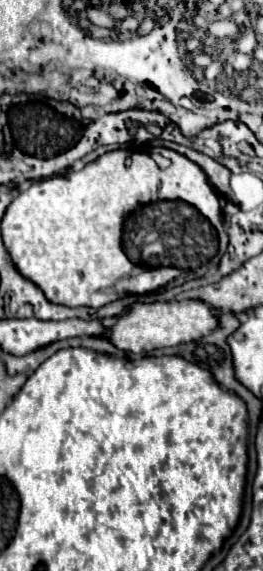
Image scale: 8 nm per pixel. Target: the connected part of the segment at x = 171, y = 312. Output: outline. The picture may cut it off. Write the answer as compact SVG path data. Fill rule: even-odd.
M185 299L173 303L135 303L127 315L121 315L117 325L109 329L109 339L117 349L131 353L147 353L153 349L175 347L179 343L189 343L209 335L219 327L219 315L215 309L199 299Z

